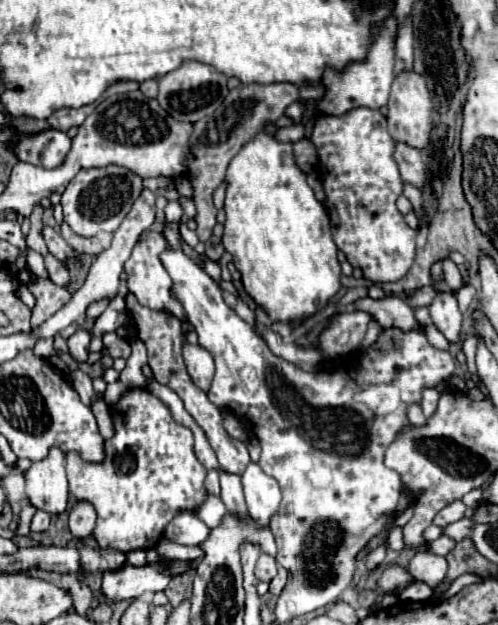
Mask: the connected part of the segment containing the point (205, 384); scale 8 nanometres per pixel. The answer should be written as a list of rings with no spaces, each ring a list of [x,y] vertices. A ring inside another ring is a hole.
[[[184,341],[184,363],[190,379],[196,387],[200,387],[204,393],[210,389],[210,381],[214,377],[214,359],[212,355],[202,349],[200,345],[190,345]]]

